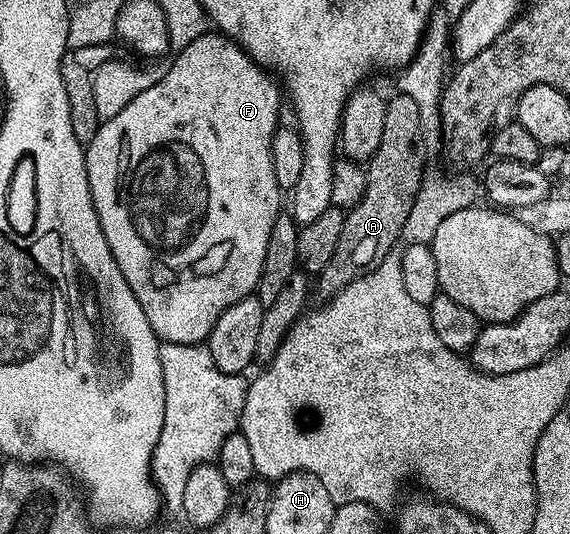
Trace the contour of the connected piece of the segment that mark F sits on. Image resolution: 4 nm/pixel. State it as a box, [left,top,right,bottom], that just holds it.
[85,34,284,344]

